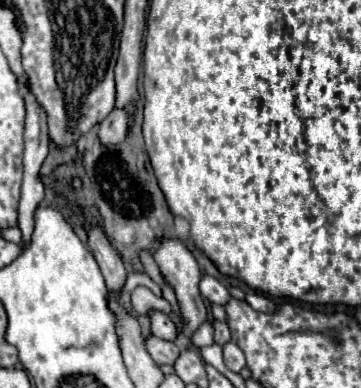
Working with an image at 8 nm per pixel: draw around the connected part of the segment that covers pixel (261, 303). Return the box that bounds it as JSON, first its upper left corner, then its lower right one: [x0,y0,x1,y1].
[246,292,276,312]

